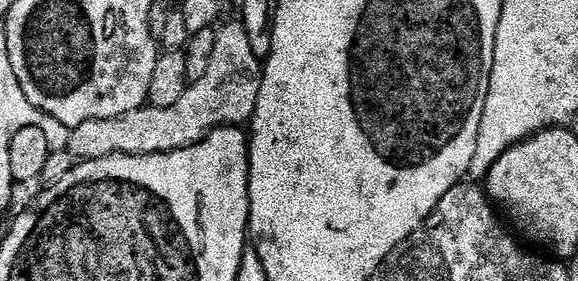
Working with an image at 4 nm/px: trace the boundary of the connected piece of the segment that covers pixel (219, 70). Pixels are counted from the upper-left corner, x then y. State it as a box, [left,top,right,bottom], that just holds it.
[70,20,263,162]

